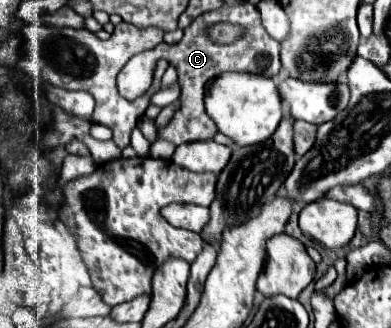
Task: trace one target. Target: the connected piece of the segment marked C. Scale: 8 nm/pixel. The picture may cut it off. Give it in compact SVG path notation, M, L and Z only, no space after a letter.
M193 21L185 29L185 35L179 43L175 43L175 45L159 43L155 49L131 57L131 61L117 75L119 93L123 97L129 97L129 99L135 99L141 93L145 93L145 63L155 63L157 59L167 59L177 69L177 75L179 75L181 107L175 111L175 115L167 123L167 127L159 131L159 135L163 139L173 141L175 145L191 143L191 141L205 141L217 133L215 123L203 107L207 81L211 81L213 77L217 77L225 71L239 71L239 73L243 71L243 73L253 73L253 75L263 75L263 77L275 77L281 69L281 65L279 65L279 43L275 39L271 39L261 25L253 25L245 33L245 37L241 37L239 41L235 41L231 45L217 45L217 43L205 39L205 35L197 33L197 21Z

